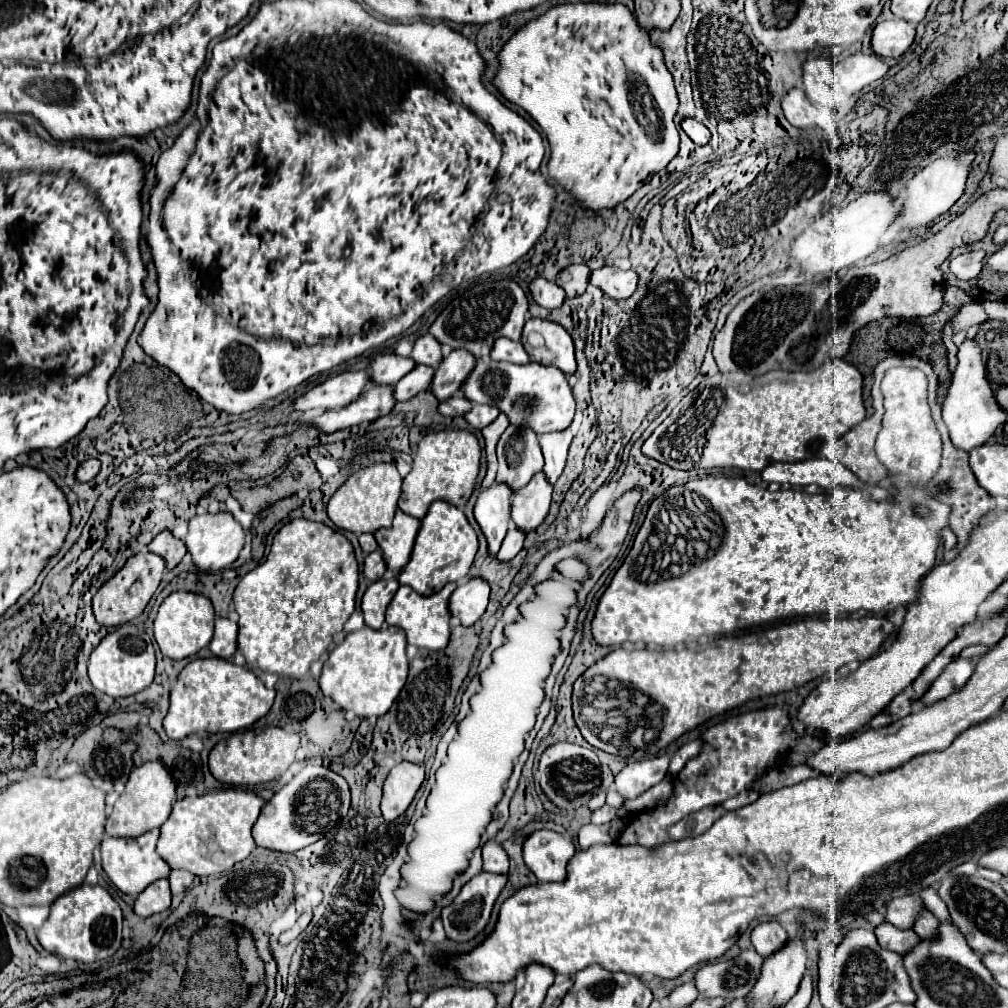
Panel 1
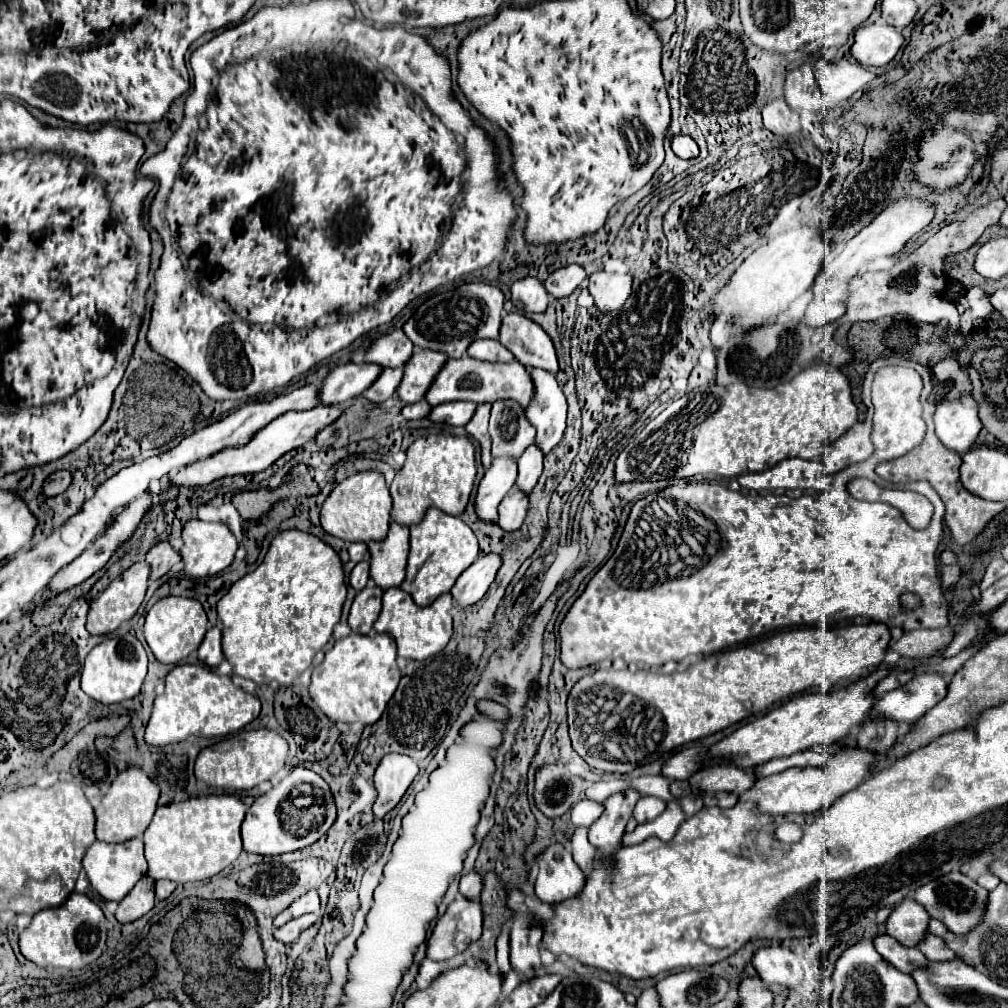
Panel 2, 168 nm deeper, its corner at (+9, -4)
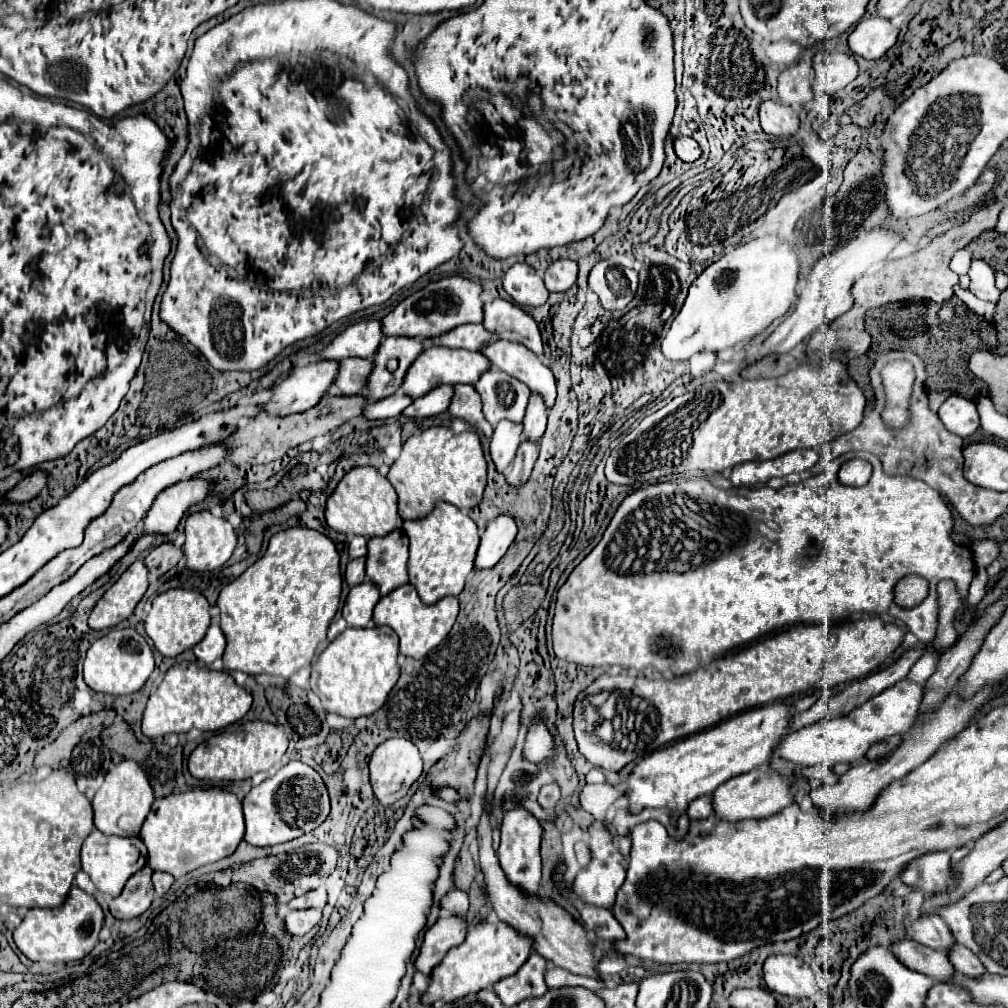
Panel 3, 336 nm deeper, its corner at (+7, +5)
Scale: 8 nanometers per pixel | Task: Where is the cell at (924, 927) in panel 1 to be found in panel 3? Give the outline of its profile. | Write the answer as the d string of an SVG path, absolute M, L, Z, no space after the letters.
M955 945L949 951L949 959L953 967L957 969L957 973L963 973L965 977L981 977L981 973L985 971L983 963L963 945Z

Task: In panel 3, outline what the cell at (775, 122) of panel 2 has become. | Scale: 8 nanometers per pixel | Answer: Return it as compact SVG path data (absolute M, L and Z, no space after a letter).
M763 101L759 117L763 131L769 135L793 135L799 129L797 113L779 101Z

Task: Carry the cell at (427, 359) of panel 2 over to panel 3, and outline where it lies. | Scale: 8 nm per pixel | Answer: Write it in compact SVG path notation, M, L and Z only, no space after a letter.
M385 337L373 357L373 369L367 377L367 399L377 401L395 393L415 357L423 351L423 341L415 337Z

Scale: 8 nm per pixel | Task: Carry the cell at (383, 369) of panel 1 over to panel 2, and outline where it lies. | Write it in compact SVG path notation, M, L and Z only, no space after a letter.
M345 364L329 372L321 388L321 404L345 404L359 398L383 372L377 364Z

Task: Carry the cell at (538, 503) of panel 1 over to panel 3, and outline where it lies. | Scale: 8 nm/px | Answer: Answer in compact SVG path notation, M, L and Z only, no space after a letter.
M535 393L529 397L529 405L527 405L527 413L523 419L523 435L529 439L537 439L545 433L547 427L547 407L543 405L543 401L539 401L539 397L535 397Z

